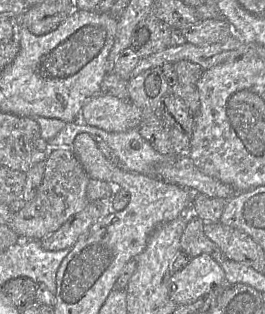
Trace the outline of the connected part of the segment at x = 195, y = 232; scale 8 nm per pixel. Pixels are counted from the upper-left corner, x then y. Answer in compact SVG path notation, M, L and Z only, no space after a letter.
M192 215L187 217L186 227L181 236L181 250L192 258L209 254L219 264L227 260L220 248L205 235L204 222Z

